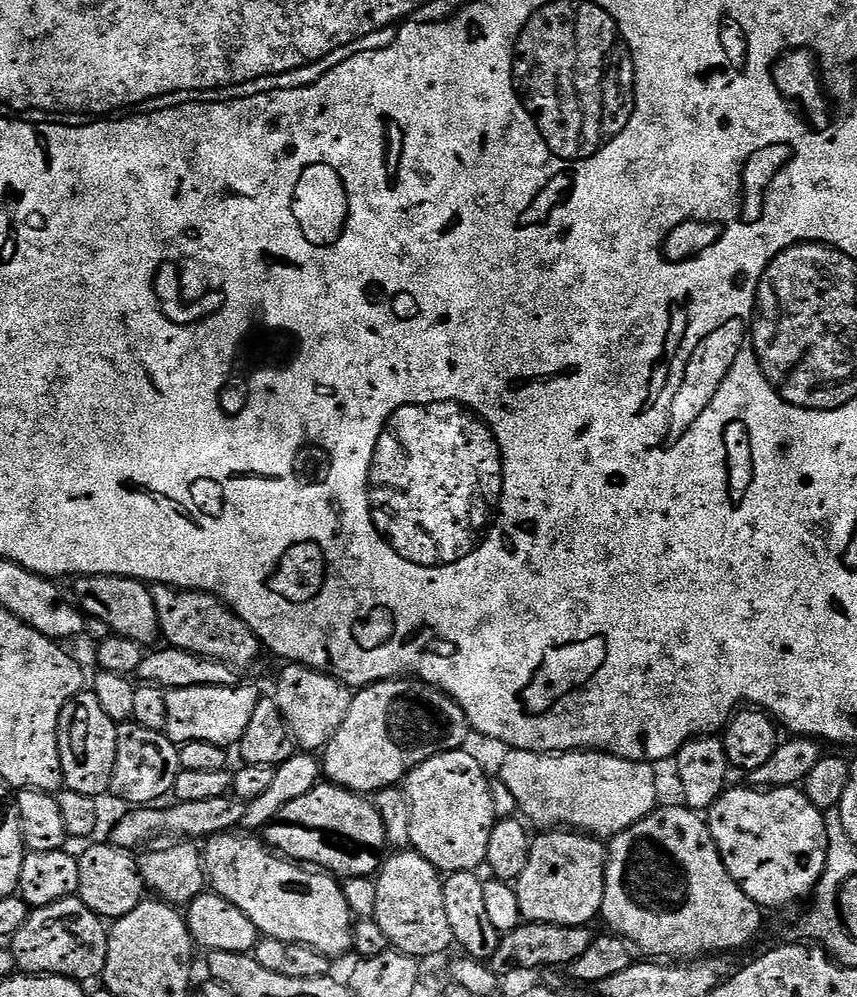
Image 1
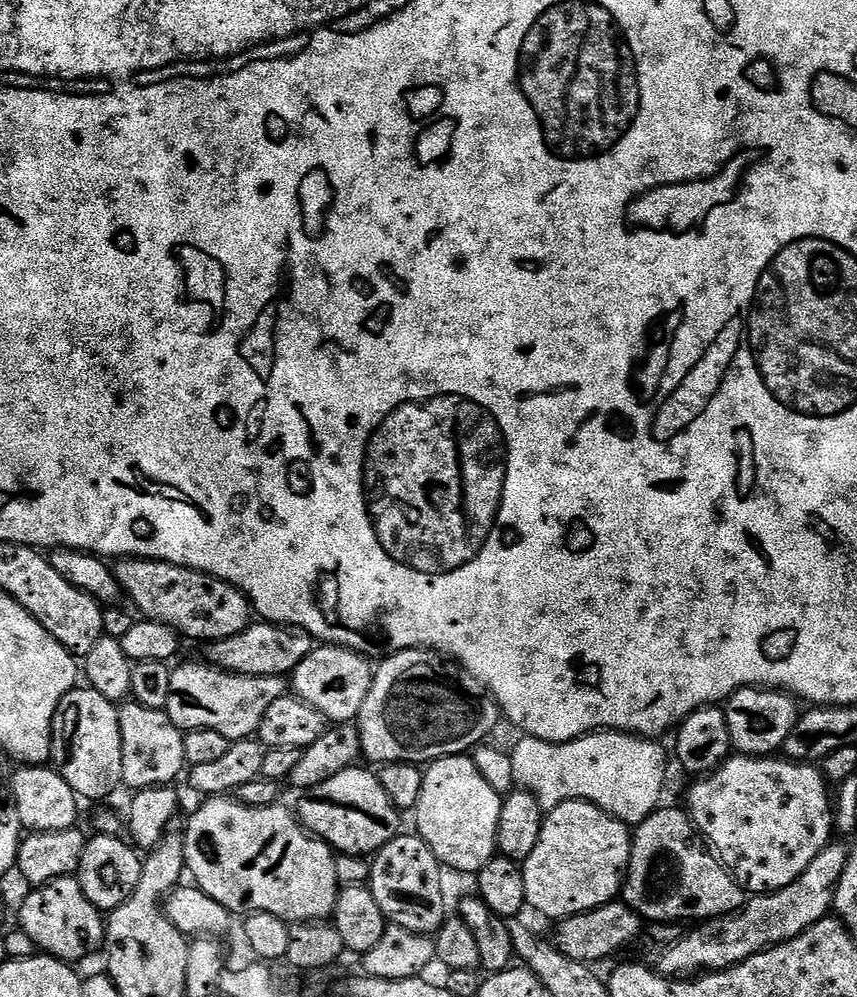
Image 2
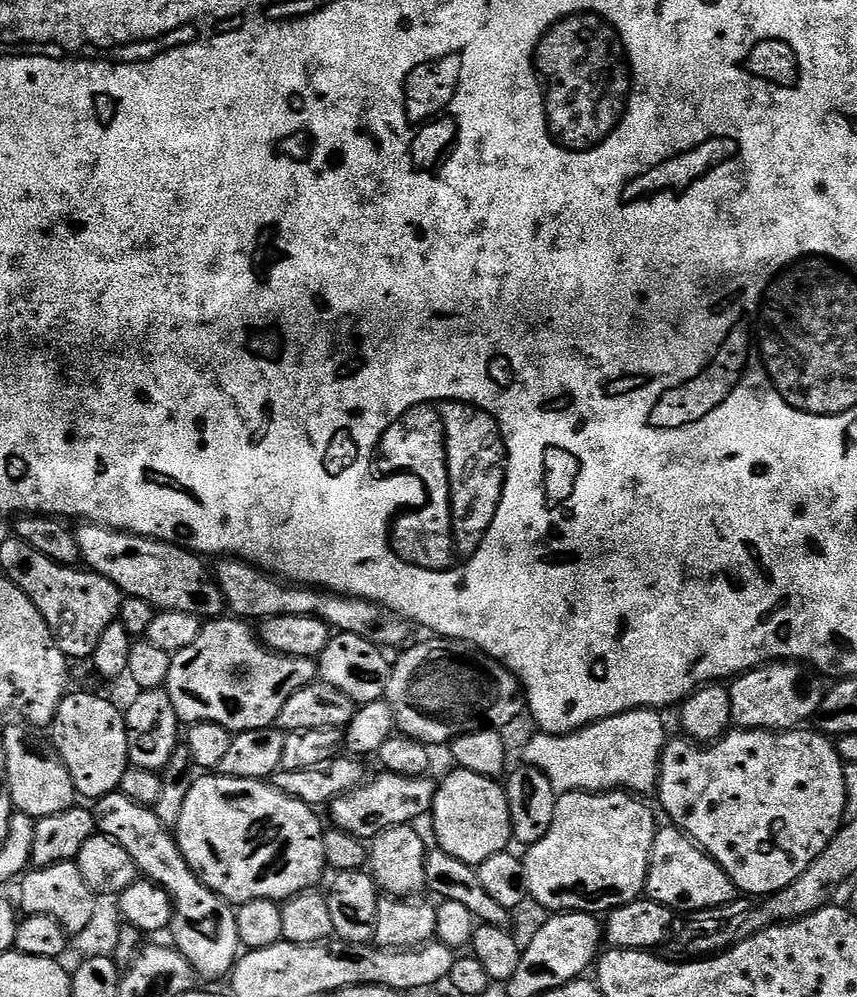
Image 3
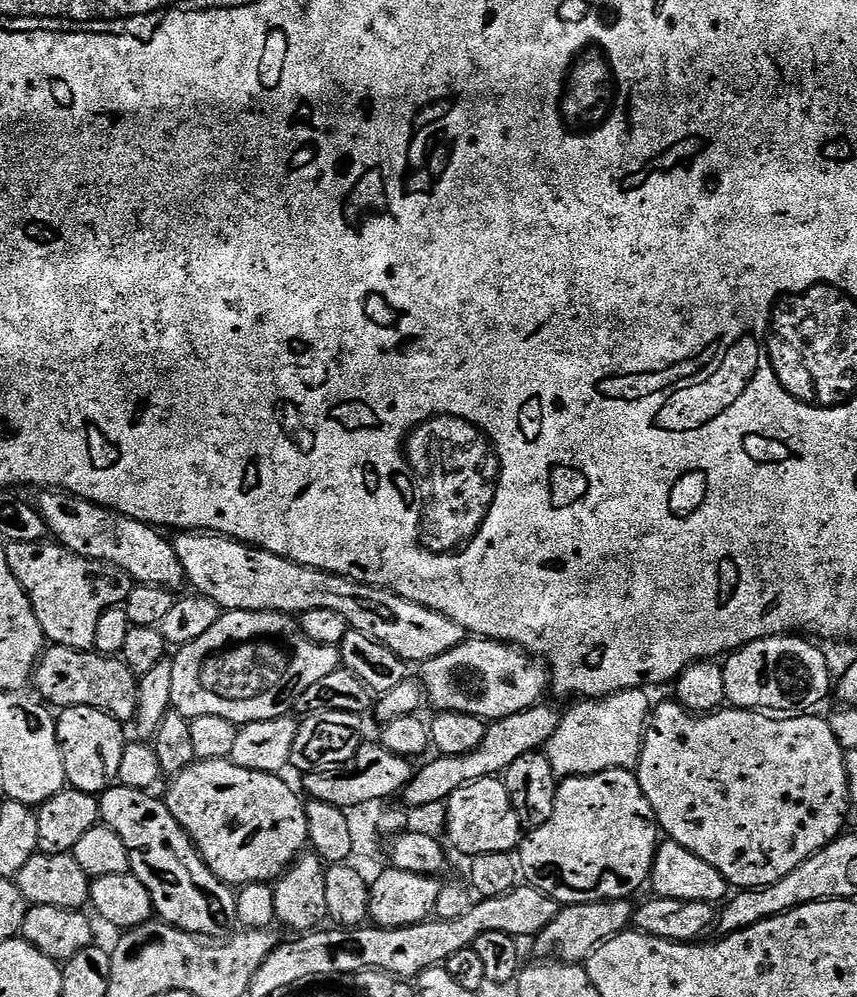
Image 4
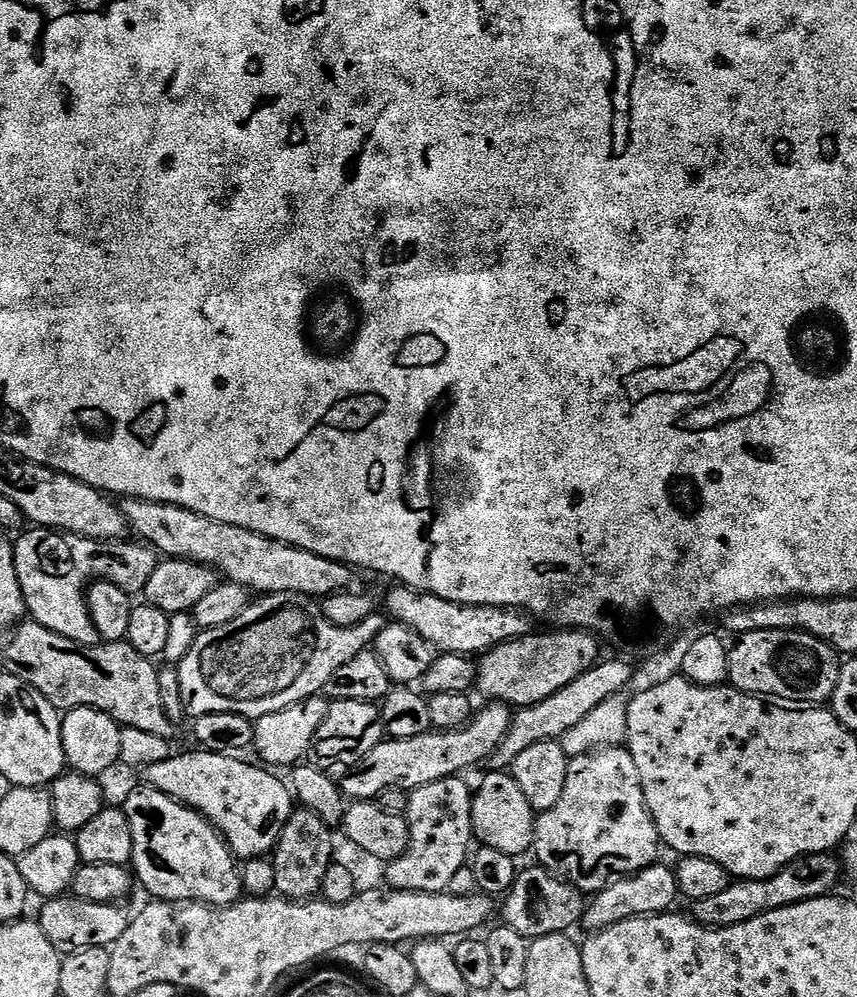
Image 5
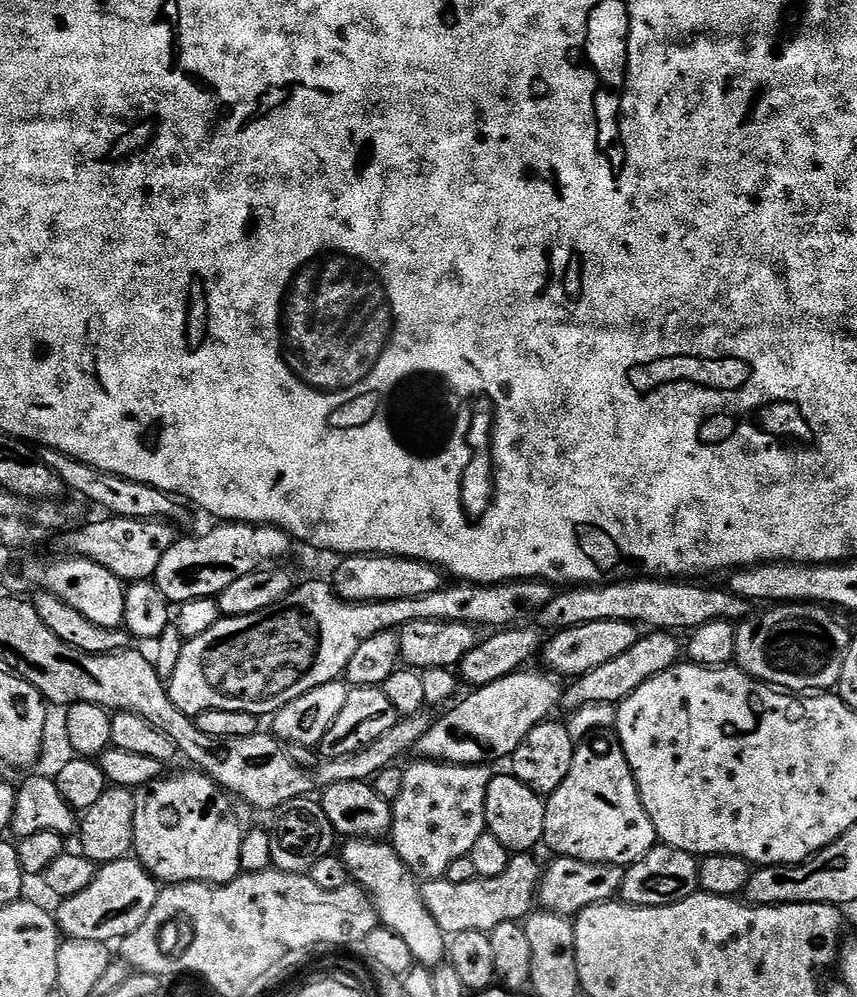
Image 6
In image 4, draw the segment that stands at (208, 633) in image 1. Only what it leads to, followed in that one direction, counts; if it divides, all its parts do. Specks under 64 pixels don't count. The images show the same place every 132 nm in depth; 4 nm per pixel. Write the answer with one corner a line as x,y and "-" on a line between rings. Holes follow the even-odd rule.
44,490
38,501
42,518
48,523
49,533
65,548
91,560
103,560
126,570
136,584
149,584
159,588
177,590
185,587
186,577
182,562
178,562
176,545
153,525
143,524
129,516
104,508
93,500
76,496
72,492

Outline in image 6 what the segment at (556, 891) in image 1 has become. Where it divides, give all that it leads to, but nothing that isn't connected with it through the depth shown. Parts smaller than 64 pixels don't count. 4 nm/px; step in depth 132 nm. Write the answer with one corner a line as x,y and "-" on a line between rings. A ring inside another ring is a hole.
593,734
576,745
566,782
547,797
543,843
552,854
582,862
627,866
656,847
658,837
636,789
626,754
612,734

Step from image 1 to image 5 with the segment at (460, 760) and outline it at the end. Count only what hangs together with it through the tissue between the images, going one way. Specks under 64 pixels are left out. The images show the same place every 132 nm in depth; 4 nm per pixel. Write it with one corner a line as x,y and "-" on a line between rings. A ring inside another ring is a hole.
504,770
489,773
472,797
472,831
483,847
502,850
502,854
520,858
524,851
532,848
537,813
533,812
530,802
526,802
526,794
522,794
512,775

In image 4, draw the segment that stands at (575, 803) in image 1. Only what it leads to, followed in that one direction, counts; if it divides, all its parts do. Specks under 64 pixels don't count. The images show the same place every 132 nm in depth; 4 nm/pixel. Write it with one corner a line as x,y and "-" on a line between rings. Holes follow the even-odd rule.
631,688
628,692
618,692
615,696
603,698
588,698
583,702
576,702
572,709
561,715
558,730
546,745
546,755
550,766
554,766
557,777
593,776
611,768
635,769
640,762
640,751
644,746
644,735
650,724
650,717
654,711
654,700
642,688

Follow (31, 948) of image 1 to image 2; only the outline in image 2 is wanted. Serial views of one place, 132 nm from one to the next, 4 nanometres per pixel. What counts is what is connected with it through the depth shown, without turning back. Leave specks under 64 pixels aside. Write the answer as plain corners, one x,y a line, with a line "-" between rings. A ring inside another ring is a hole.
63,876
62,878
58,878
54,882
50,882
49,884
42,884
31,889
32,892
28,897
24,900
24,905
20,908
20,924
18,924
19,931
25,932
25,934
30,937
31,940
36,944
37,949
41,953
54,956
57,960
63,960
65,962
77,962
76,960
80,960
84,955
87,954
91,948
101,947
104,933
106,931
106,920
102,915
99,908
95,908
92,903
84,897
84,891
82,890
82,886
80,885
79,879
76,876

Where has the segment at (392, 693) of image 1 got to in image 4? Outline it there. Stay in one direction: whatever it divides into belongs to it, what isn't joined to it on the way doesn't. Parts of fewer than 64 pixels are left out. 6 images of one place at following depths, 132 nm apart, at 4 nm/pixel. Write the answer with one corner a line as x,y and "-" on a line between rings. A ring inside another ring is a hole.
465,639
464,643
454,646
454,650
446,650
446,654
438,658
423,661
421,668
424,669
418,676
423,683
427,703
433,704
437,713
461,712
477,716
485,722
510,718
532,708
541,703
543,696
540,695
550,688
550,673
543,660
525,652
523,648
517,648
515,644
502,644
499,640

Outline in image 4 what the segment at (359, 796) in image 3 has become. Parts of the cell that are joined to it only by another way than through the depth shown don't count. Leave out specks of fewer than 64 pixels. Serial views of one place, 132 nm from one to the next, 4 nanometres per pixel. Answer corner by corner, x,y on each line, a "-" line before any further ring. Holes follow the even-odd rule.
541,702
510,718
491,721
488,724
488,733
476,749
464,756
440,754
436,756
437,760
430,761
425,768
417,767
411,782
404,787
402,799
412,808
428,808
431,804
443,805
452,797
454,790
507,773
509,766
518,762
522,754
539,752
550,742
554,730
558,730
560,718
559,711
555,712
547,702

